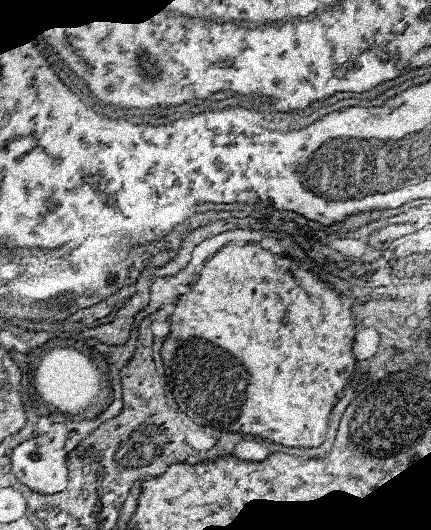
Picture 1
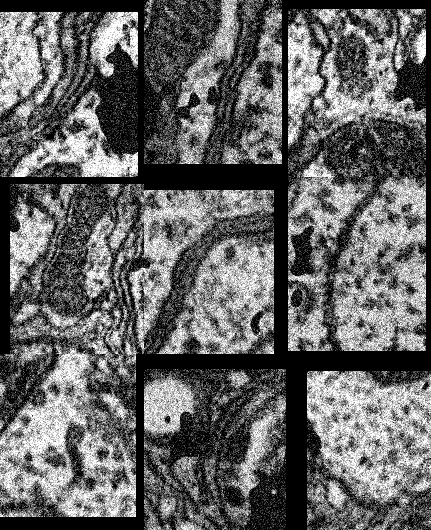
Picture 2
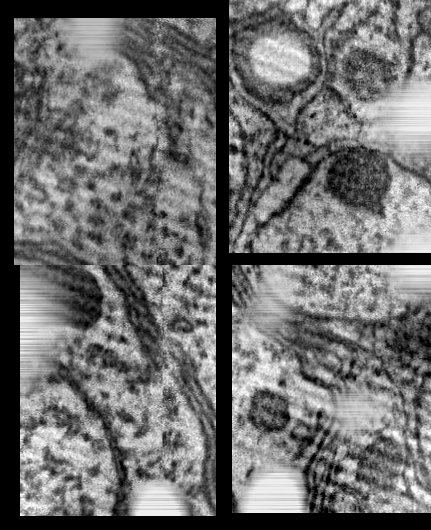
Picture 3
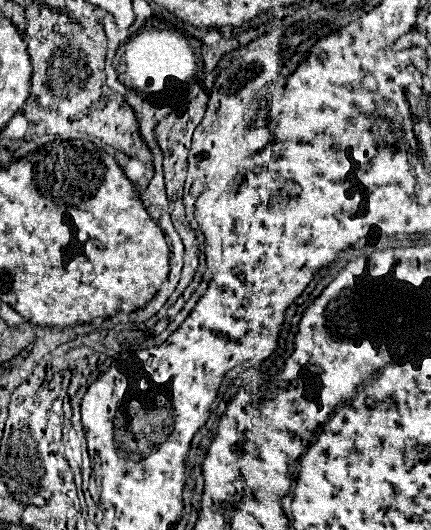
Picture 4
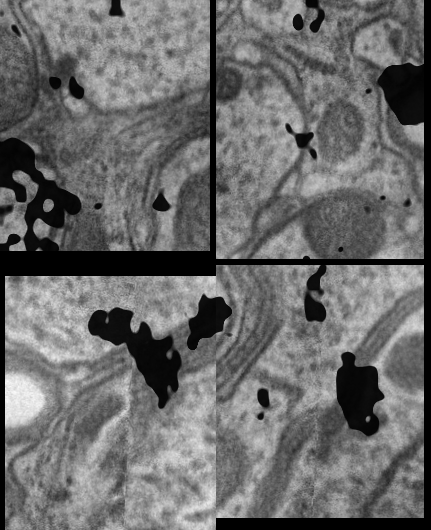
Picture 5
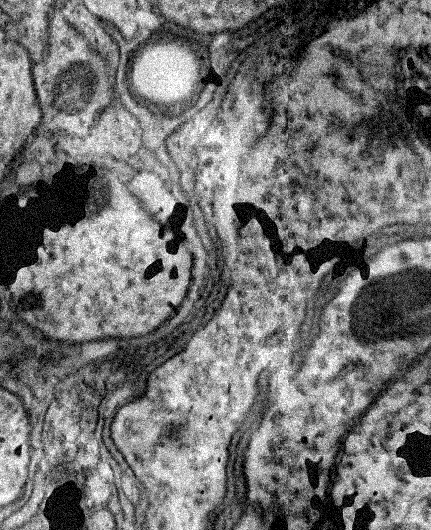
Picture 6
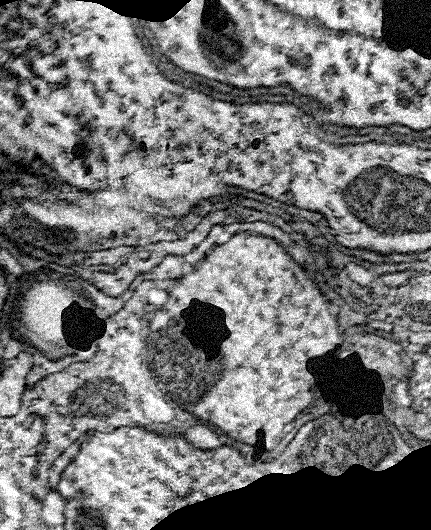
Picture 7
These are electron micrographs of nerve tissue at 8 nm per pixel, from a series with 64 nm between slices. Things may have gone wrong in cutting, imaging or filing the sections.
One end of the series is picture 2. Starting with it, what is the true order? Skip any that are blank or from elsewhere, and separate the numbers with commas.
2, 1, 7, 5, 4, 3, 6

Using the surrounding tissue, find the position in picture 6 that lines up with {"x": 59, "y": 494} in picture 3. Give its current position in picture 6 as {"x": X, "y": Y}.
{"x": 391, "y": 509}

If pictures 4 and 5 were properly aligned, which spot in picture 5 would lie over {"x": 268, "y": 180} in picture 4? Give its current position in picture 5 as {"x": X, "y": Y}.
{"x": 124, "y": 517}

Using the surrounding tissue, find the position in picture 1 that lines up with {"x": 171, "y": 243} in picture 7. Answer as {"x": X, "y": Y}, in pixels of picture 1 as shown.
{"x": 164, "y": 276}

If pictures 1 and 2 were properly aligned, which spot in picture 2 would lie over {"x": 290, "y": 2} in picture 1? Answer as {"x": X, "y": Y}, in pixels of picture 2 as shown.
{"x": 351, "y": 253}

